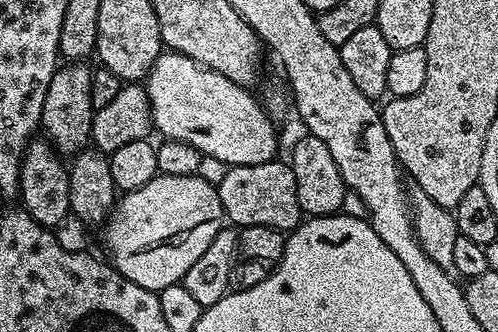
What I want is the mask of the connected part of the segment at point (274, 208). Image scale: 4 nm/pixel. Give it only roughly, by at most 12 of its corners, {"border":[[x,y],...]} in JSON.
{"border":[[289,163],[227,167],[216,185],[239,229],[304,219]]}

